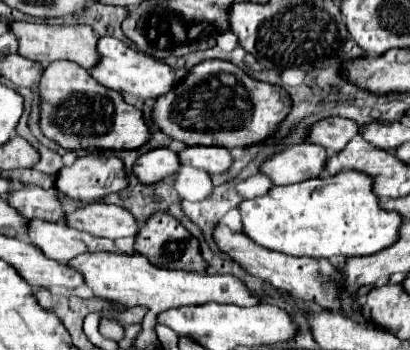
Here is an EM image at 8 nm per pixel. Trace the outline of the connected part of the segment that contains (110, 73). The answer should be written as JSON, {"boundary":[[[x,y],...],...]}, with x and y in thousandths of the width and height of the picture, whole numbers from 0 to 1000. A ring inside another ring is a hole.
{"boundary":[[[244,106],[239,146],[244,146],[249,169],[220,203],[220,214],[229,226],[239,226],[249,243],[259,243],[263,254],[278,254],[278,260],[298,266],[298,277],[327,306],[346,306],[356,283],[385,283],[395,271],[405,271],[434,237],[434,226],[424,214],[424,197],[415,186],[405,186],[400,174],[380,174],[366,157],[351,157],[341,146],[327,146],[327,140],[307,134],[283,106]]]}

